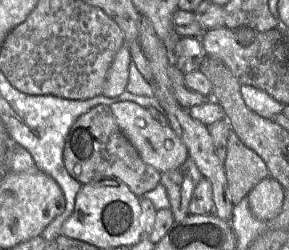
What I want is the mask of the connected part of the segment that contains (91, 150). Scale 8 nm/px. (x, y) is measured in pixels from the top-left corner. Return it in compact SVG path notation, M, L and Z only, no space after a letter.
M98 105L74 122L65 140L63 161L68 173L81 184L105 178L118 178L138 197L153 190L162 175L142 160L136 148L117 125L110 105Z

